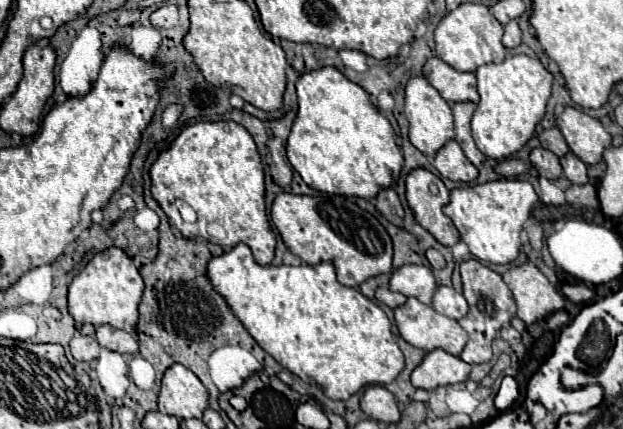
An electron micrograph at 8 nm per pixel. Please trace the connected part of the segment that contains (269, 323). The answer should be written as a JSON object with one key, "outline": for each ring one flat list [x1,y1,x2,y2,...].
{"outline":[[246,244,216,256,208,264,208,276,216,290,228,300,232,312,240,318,250,336,286,370,308,384,316,384,332,400,348,400,360,388,372,384,390,384,404,368,404,356,390,332,390,320,372,300,360,290,342,286,336,280,330,262,300,264,300,266,260,266]]}

